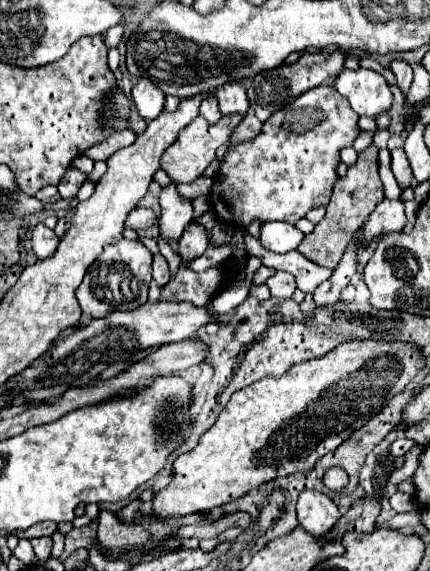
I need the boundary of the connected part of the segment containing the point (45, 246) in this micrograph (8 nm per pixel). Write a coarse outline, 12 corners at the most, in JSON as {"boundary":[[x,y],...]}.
{"boundary":[[37,223],[31,247],[37,259],[51,257],[59,245],[57,235]]}

